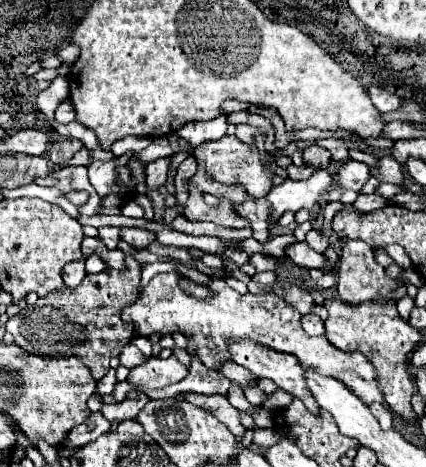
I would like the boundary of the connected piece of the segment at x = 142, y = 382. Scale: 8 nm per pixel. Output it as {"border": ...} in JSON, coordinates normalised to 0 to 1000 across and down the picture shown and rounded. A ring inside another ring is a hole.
{"border":[[[413,762],[399,767],[347,767],[338,779],[319,784],[300,801],[300,822],[310,831],[385,831],[394,822],[423,818],[441,801],[441,788],[413,771]]]}

